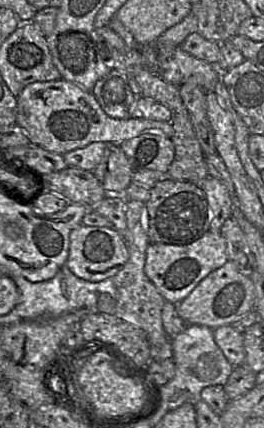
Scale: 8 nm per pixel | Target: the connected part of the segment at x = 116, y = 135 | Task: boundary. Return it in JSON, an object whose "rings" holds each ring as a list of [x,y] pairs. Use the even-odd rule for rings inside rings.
{"rings":[[[65,79],[31,83],[24,87],[16,98],[16,124],[24,130],[32,143],[61,155],[85,148],[94,142],[119,146],[123,141],[145,132],[162,132],[170,139],[174,134],[170,122],[110,117],[91,91]]]}

